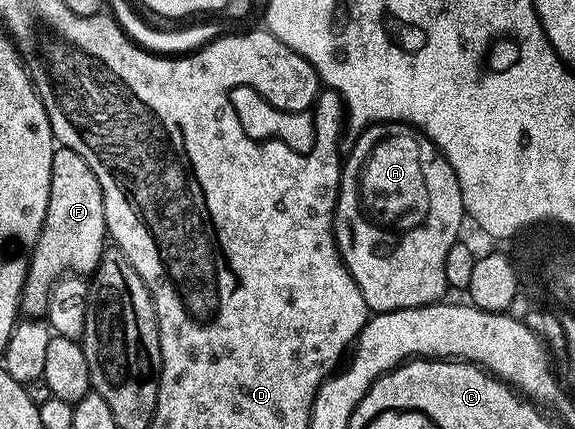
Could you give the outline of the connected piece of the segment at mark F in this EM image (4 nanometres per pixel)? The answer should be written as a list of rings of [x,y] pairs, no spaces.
[[[58,146],[52,156],[52,184],[48,212],[34,249],[30,251],[30,267],[22,289],[21,313],[26,316],[45,315],[50,289],[59,278],[73,272],[89,276],[108,249],[104,196],[96,172],[88,168],[84,156],[67,146]]]

